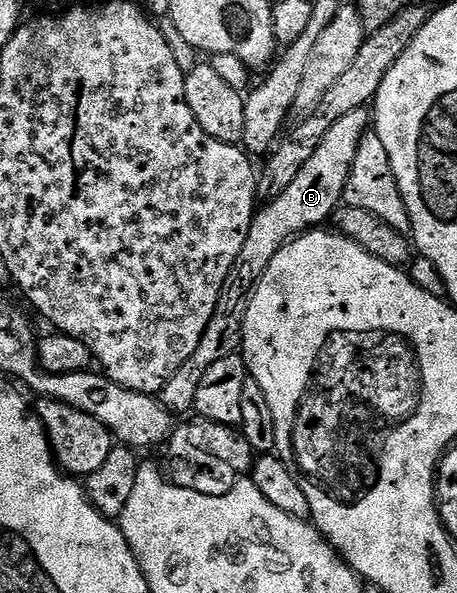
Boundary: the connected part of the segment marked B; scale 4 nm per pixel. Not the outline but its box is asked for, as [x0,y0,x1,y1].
[158,108,370,417]

